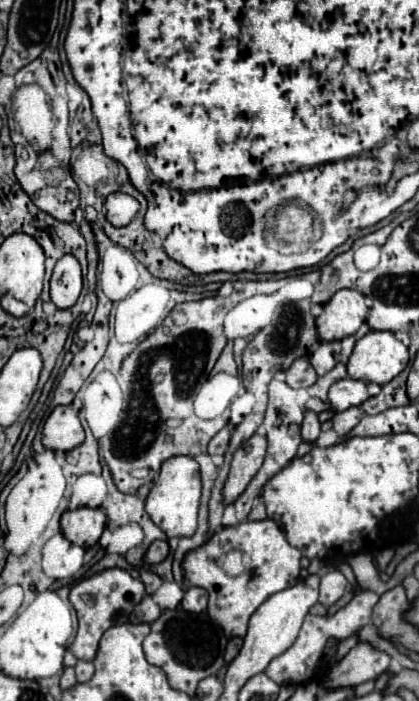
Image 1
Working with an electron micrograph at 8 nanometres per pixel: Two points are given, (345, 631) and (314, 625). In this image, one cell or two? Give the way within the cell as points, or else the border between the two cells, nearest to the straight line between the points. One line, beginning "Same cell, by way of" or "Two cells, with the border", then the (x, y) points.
Same cell, by way of (323, 625)

